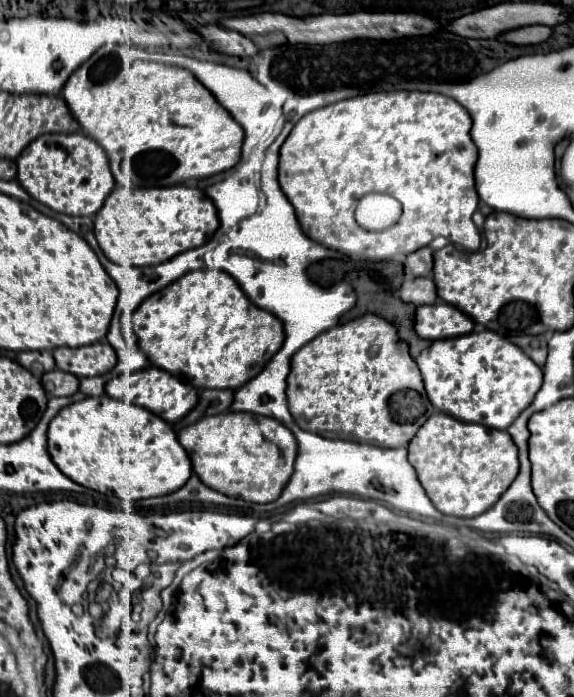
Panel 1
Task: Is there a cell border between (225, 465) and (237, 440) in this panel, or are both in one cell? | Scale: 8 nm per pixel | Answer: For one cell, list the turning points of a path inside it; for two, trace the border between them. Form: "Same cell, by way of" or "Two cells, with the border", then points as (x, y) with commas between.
Same cell, by way of (233, 452)

